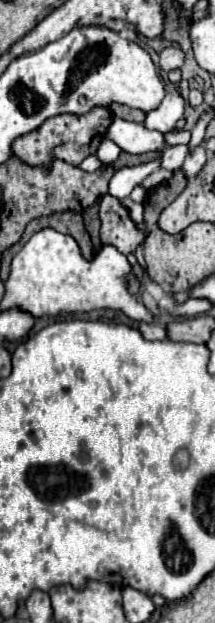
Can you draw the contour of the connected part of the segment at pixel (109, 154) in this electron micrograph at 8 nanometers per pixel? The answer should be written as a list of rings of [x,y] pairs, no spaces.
[[[104,138],[98,146],[97,155],[104,164],[114,164],[114,160],[120,156],[120,148],[112,146],[110,138]]]

